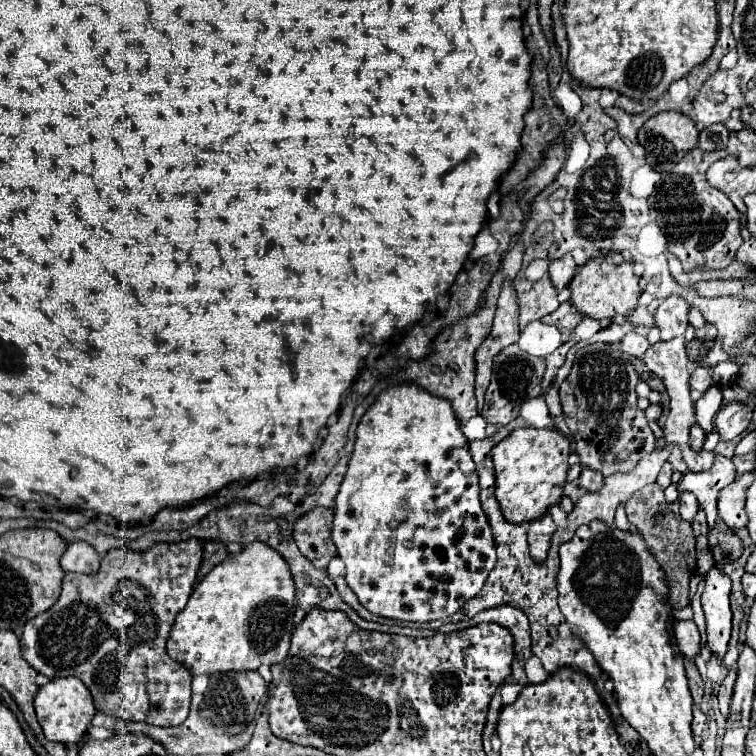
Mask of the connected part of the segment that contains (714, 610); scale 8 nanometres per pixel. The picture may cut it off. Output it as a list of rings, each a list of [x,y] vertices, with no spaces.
[[[719,568],[705,574],[705,590],[701,596],[707,618],[707,648],[721,660],[731,638],[731,608],[729,608],[731,578]]]

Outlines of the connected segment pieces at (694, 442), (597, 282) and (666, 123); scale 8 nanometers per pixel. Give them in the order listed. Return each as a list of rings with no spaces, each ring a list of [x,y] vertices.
[[[693,426],[691,428],[691,436],[689,436],[689,446],[695,448],[695,452],[699,452],[703,448],[703,442],[705,442],[705,432],[701,426]]]
[[[607,252],[597,258],[591,258],[587,264],[579,268],[579,272],[573,276],[571,284],[571,304],[585,316],[591,316],[595,320],[611,320],[615,316],[625,316],[631,310],[635,310],[637,300],[641,296],[639,276],[633,272],[633,264],[625,260],[619,252]]]
[[[659,112],[639,130],[639,144],[647,150],[647,164],[657,172],[669,172],[697,146],[699,130],[681,112]]]

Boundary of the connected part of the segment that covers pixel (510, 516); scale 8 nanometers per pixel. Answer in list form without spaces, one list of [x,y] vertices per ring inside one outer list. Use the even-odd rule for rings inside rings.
[[[517,428],[507,438],[503,438],[493,448],[493,464],[495,464],[495,496],[501,504],[501,512],[507,522],[521,524],[531,522],[547,514],[553,504],[559,504],[563,498],[563,486],[567,482],[569,472],[569,458],[571,444],[559,430],[539,430],[539,428]]]

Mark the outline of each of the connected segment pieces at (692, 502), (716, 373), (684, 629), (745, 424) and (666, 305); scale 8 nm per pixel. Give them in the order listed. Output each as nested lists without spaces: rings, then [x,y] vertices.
[[[683,492],[683,494],[679,494],[679,504],[681,504],[681,508],[679,508],[681,518],[691,524],[695,520],[697,510],[699,510],[699,504],[697,504],[695,496],[691,496],[689,492]]]
[[[727,360],[727,362],[721,362],[715,366],[713,370],[713,380],[715,384],[719,386],[725,386],[731,382],[731,378],[735,378],[739,374],[739,364],[735,360]]]
[[[679,620],[673,624],[673,636],[677,640],[679,650],[689,658],[695,660],[695,654],[701,648],[701,638],[699,638],[699,630],[695,626],[693,620]]]
[[[745,402],[725,404],[715,418],[715,428],[717,428],[721,440],[729,442],[729,440],[741,436],[749,428],[751,416],[753,416],[753,406],[747,406]]]
[[[669,296],[661,302],[661,306],[655,312],[655,322],[661,330],[661,340],[671,340],[675,336],[685,334],[689,310],[689,302],[681,296]]]

